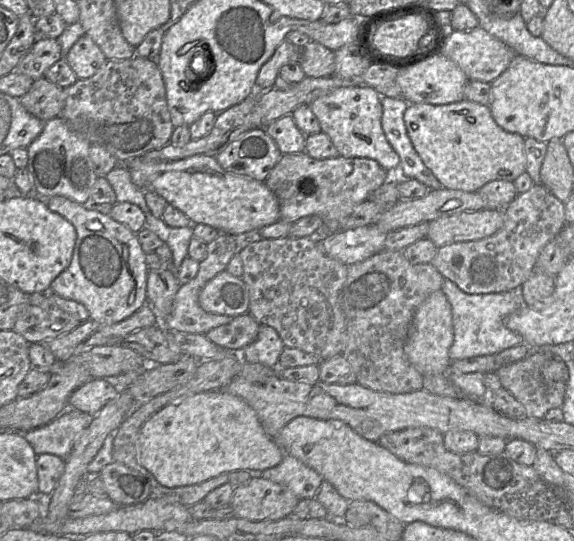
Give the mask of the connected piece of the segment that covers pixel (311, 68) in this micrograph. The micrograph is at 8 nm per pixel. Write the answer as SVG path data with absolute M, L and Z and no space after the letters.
M313 40L303 47L300 65L306 77L329 77L335 74L335 51Z

